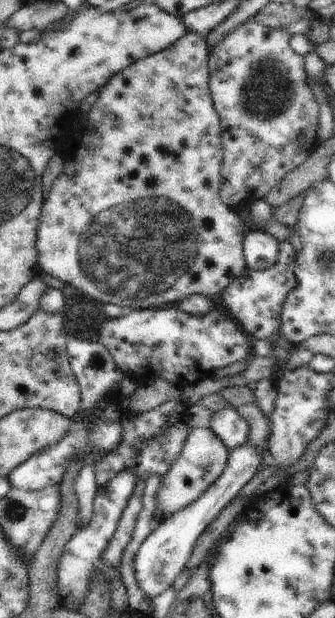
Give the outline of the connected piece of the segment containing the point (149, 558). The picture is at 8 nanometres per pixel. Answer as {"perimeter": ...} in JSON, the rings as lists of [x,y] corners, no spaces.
{"perimeter":[[[238,446],[236,450],[231,450],[226,468],[220,474],[220,478],[196,502],[188,504],[184,510],[166,518],[145,538],[133,561],[136,581],[147,598],[154,600],[162,592],[166,592],[168,588],[172,587],[172,584],[176,582],[178,576],[186,568],[198,536],[215,520],[219,512],[237,496],[240,490],[252,480],[254,475],[258,474],[260,464],[262,464],[262,450],[258,446]]]}

